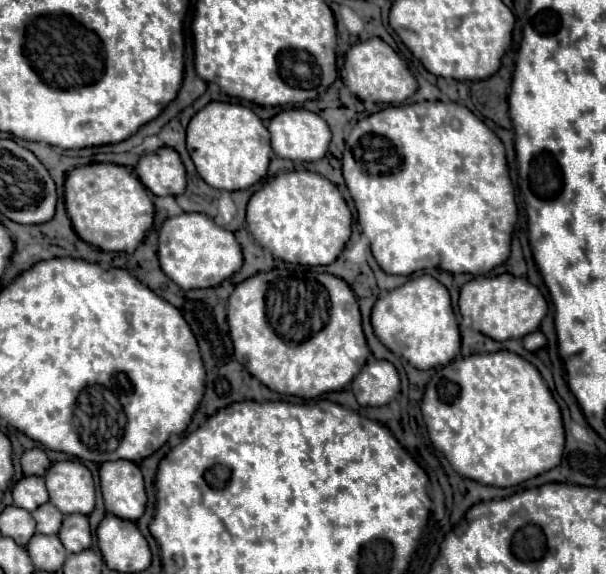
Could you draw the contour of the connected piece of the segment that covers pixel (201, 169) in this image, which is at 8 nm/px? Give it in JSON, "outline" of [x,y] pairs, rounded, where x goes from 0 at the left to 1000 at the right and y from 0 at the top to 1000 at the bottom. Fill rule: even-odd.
{"outline":[[[345,178],[309,220],[309,261],[328,307],[361,331],[401,331],[424,321],[447,279],[444,230],[431,206],[401,181]]]}

